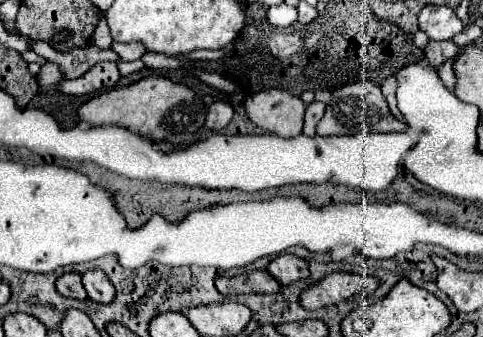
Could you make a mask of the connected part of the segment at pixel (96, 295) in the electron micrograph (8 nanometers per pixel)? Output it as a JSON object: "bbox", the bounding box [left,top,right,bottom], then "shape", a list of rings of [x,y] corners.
{"bbox":[83,271,115,305],"shape":[[[87,271],[83,275],[83,285],[85,285],[91,301],[107,305],[115,299],[115,287],[107,279],[107,275],[101,271]]]}

